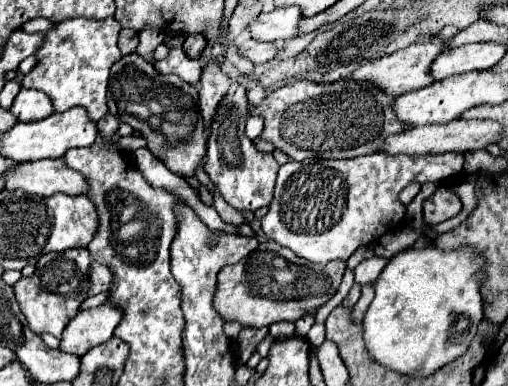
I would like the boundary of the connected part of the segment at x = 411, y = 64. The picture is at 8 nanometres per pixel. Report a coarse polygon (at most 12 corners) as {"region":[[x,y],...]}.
{"region":[[457,34],[439,36],[359,66],[351,78],[401,96],[433,84],[429,66]]}

